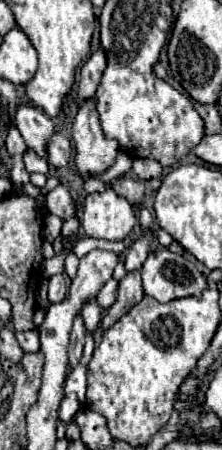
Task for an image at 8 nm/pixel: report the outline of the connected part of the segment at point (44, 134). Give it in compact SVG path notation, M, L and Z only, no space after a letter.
M20 104L16 110L16 126L26 142L26 146L30 148L30 140L34 140L32 148L46 158L46 144L50 140L50 136L54 134L54 124L52 120L38 110L32 104Z

